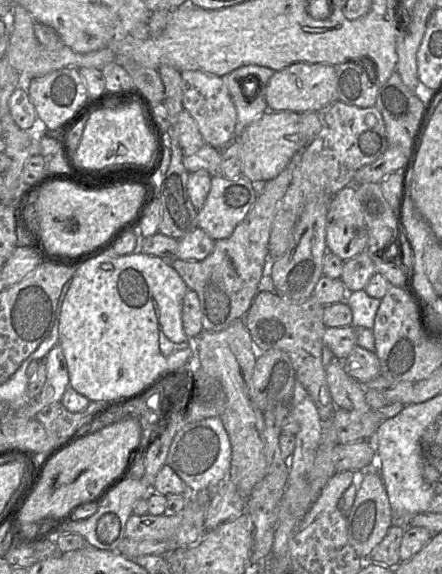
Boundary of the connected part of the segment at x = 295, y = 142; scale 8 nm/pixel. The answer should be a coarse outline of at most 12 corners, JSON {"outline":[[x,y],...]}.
{"outline":[[268,110],[235,139],[269,181],[320,132],[321,112]]}

